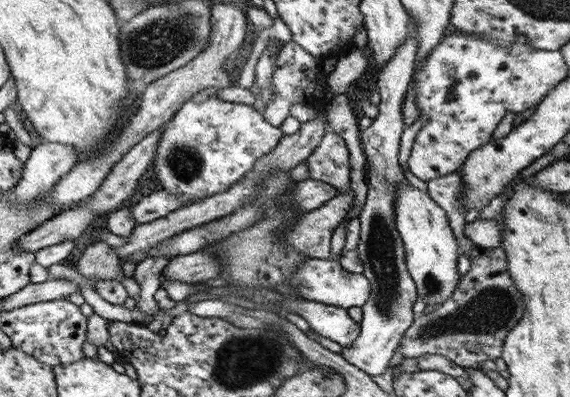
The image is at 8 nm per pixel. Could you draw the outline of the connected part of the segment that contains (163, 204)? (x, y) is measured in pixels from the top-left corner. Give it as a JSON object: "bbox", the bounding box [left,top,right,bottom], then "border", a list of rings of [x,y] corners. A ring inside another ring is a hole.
{"bbox":[130,189,184,224],"border":[[[159,189],[157,192],[145,192],[130,209],[130,216],[137,224],[148,223],[182,206],[184,202],[178,198],[178,194]]]}

